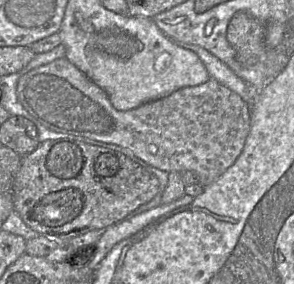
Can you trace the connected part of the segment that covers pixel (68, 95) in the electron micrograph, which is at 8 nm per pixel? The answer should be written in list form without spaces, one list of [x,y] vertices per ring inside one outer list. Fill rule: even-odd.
[[[65,57],[23,75],[17,84],[17,96],[23,107],[52,131],[80,134],[117,144],[129,149],[147,164],[167,173],[193,171],[198,176],[198,184],[203,187],[214,182],[234,164],[250,130],[248,104],[237,93],[211,78],[205,83],[181,88],[135,109],[119,111],[113,107],[107,93]]]

